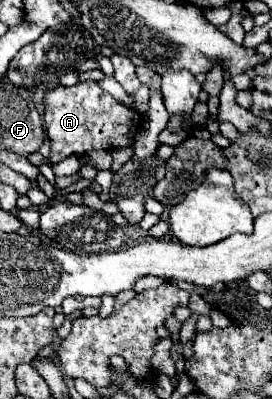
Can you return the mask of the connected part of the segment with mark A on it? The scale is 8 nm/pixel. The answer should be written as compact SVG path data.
M84 80L74 86L58 86L50 90L44 96L44 106L44 126L52 144L50 162L60 162L68 156L84 156L92 150L130 146L130 136L142 124L142 114L118 104L94 80Z

